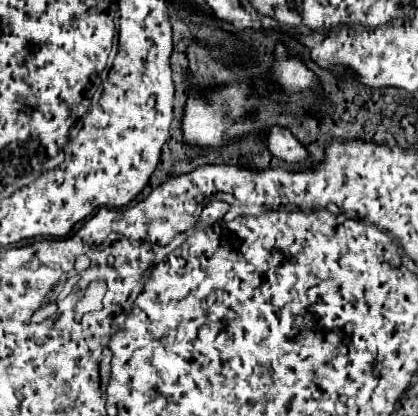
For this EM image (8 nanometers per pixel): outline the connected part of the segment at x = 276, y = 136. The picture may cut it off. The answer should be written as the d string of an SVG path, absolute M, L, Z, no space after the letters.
M274 126L270 130L268 150L284 162L306 162L306 160L310 160L310 152L304 148L304 144L296 136L292 136L292 132L288 128L282 128L282 126Z

